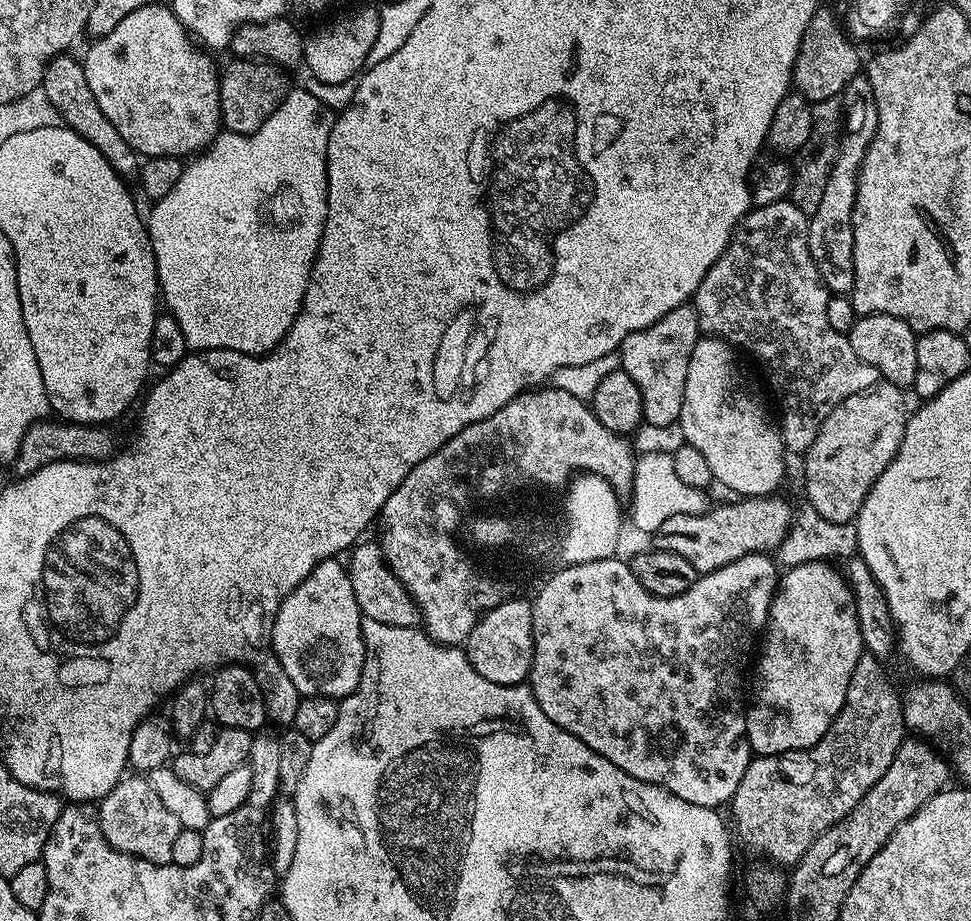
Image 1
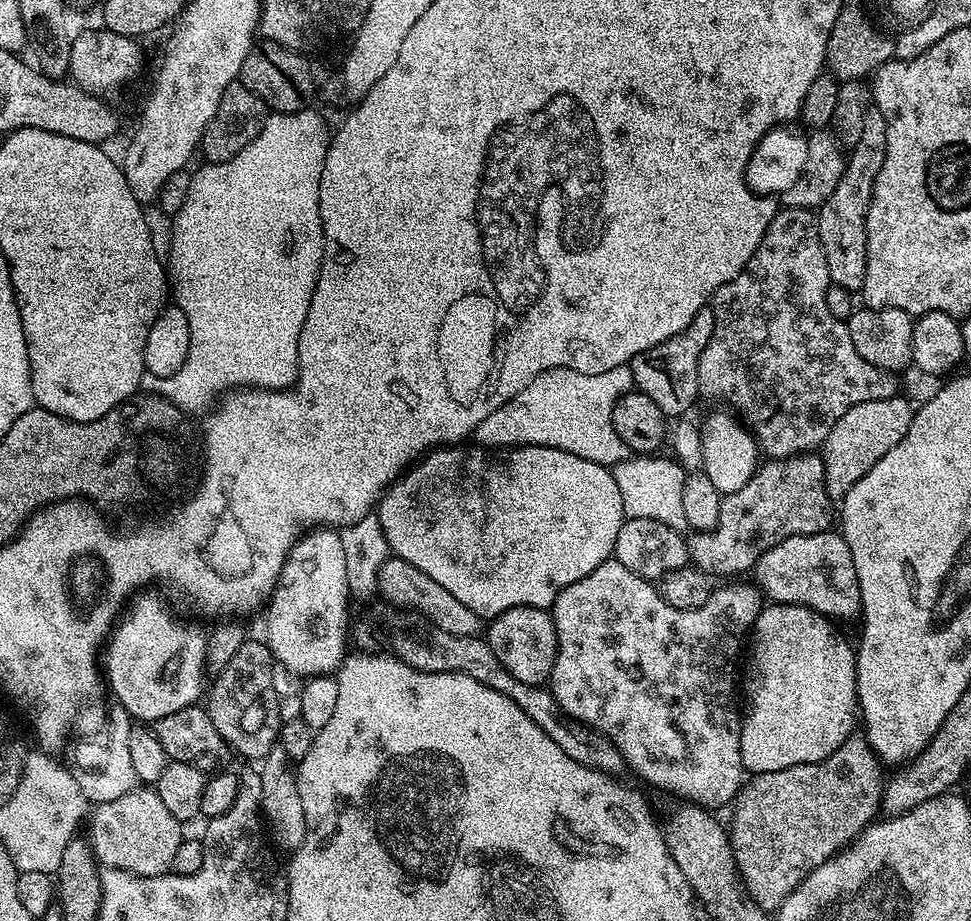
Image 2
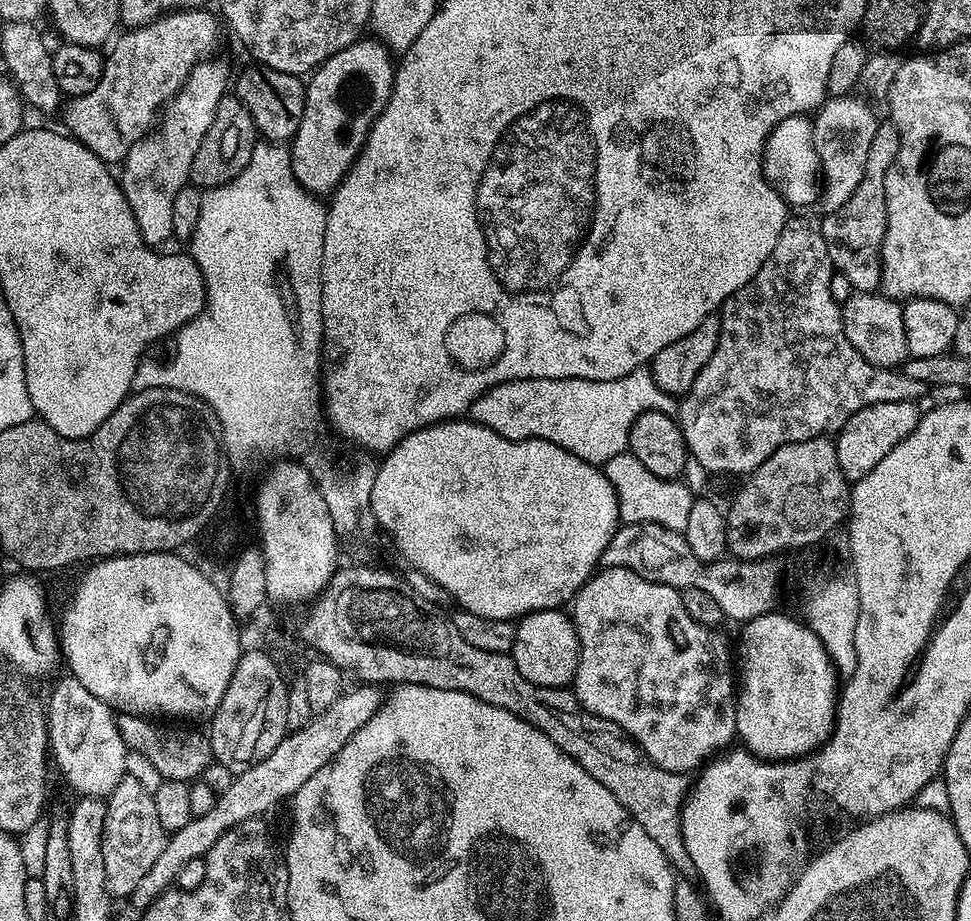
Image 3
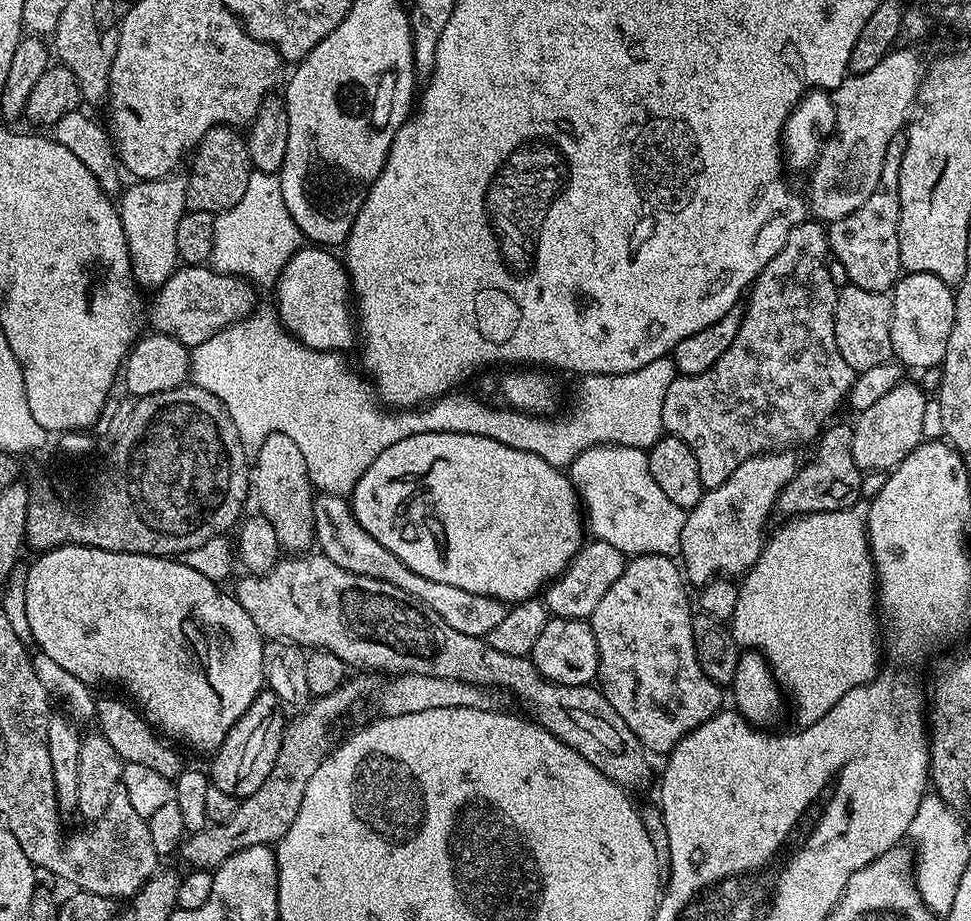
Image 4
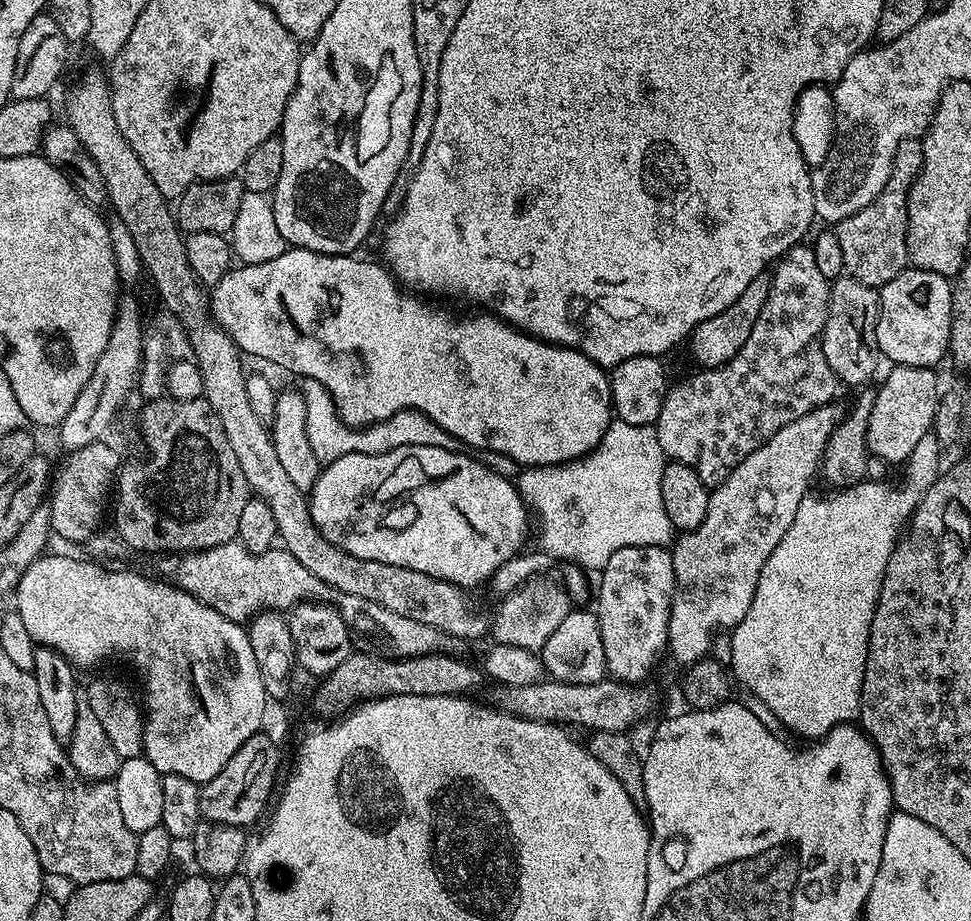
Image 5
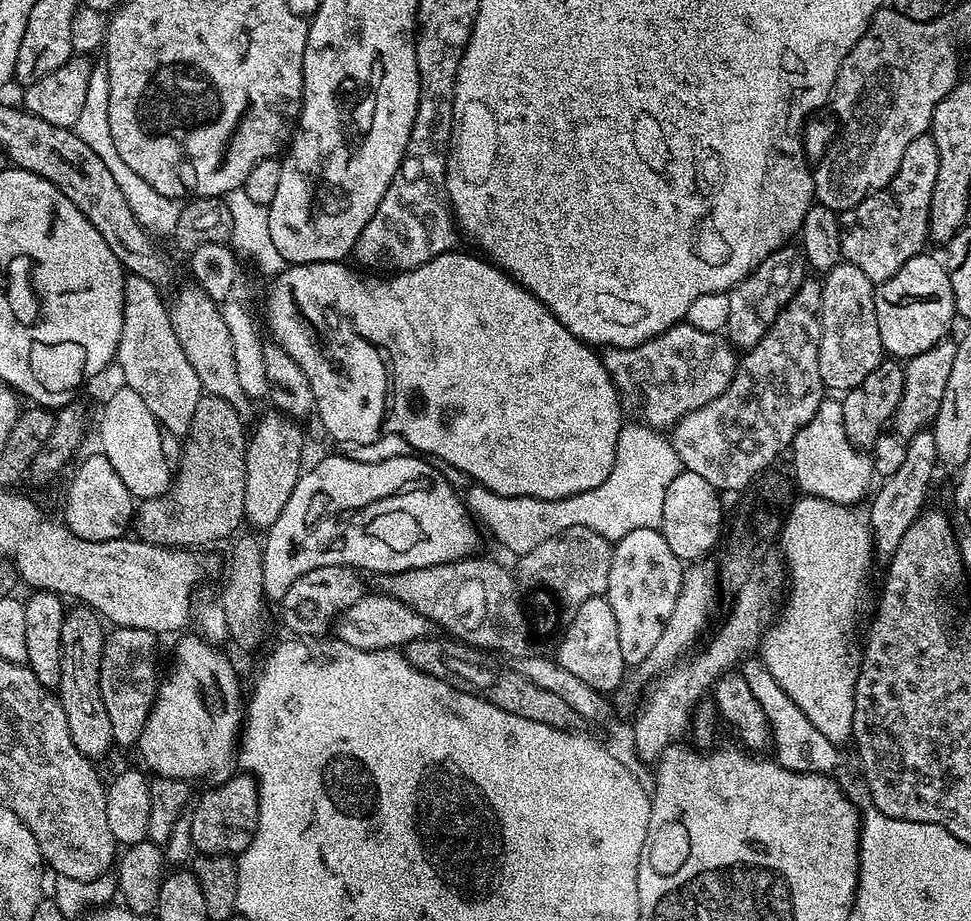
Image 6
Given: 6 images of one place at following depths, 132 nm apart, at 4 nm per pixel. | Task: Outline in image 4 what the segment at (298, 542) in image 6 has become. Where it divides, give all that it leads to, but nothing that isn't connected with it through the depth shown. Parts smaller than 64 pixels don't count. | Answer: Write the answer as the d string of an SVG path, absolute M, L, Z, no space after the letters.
M414 434L414 438L402 438L402 442L394 442L394 446L390 446L390 450L382 450L382 454L370 462L366 474L358 478L350 493L350 503L358 526L362 526L366 534L378 538L378 542L382 542L382 546L386 546L386 550L393 552L403 564L410 566L414 574L422 574L422 578L434 578L434 582L458 586L461 590L470 590L470 594L493 596L502 602L533 599L541 589L564 573L586 540L582 505L567 471L550 466L550 462L546 462L546 458L538 458L538 454L514 450L514 446L506 446L494 438L482 438L478 434Z

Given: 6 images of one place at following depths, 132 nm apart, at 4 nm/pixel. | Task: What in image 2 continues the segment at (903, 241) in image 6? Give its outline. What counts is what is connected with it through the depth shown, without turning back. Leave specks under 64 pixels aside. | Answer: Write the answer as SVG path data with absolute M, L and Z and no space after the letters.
M874 106L869 107L868 113L864 115L860 141L851 149L838 186L820 205L816 217L822 250L828 263L828 279L853 294L859 293L866 282L866 220L874 194L874 182L878 178L878 170L882 170L886 154L887 130L884 114Z

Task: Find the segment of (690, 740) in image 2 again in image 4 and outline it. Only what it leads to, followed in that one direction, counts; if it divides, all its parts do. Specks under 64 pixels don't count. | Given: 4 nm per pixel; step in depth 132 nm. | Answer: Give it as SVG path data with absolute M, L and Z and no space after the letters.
M633 556L590 618L598 642L598 687L649 753L671 752L690 730L721 711L720 703L726 700L725 693L720 693L721 685L715 684L700 665L692 629L694 604L688 601L687 590L681 565L673 557Z

